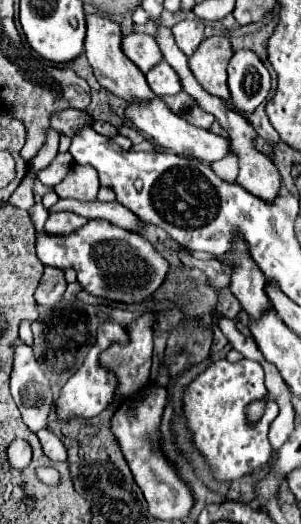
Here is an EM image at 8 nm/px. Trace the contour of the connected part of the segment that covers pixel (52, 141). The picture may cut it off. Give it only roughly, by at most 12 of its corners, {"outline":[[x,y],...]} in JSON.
{"outline":[[47,129],[47,139],[29,161],[27,175],[37,175],[57,155],[59,133]]}

